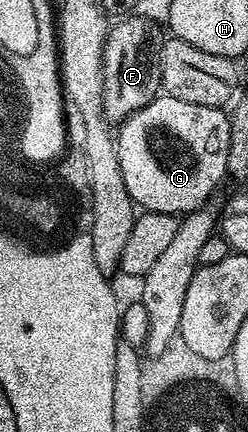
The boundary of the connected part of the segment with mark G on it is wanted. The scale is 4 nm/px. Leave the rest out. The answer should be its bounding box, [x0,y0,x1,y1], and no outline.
[115,94,231,217]

